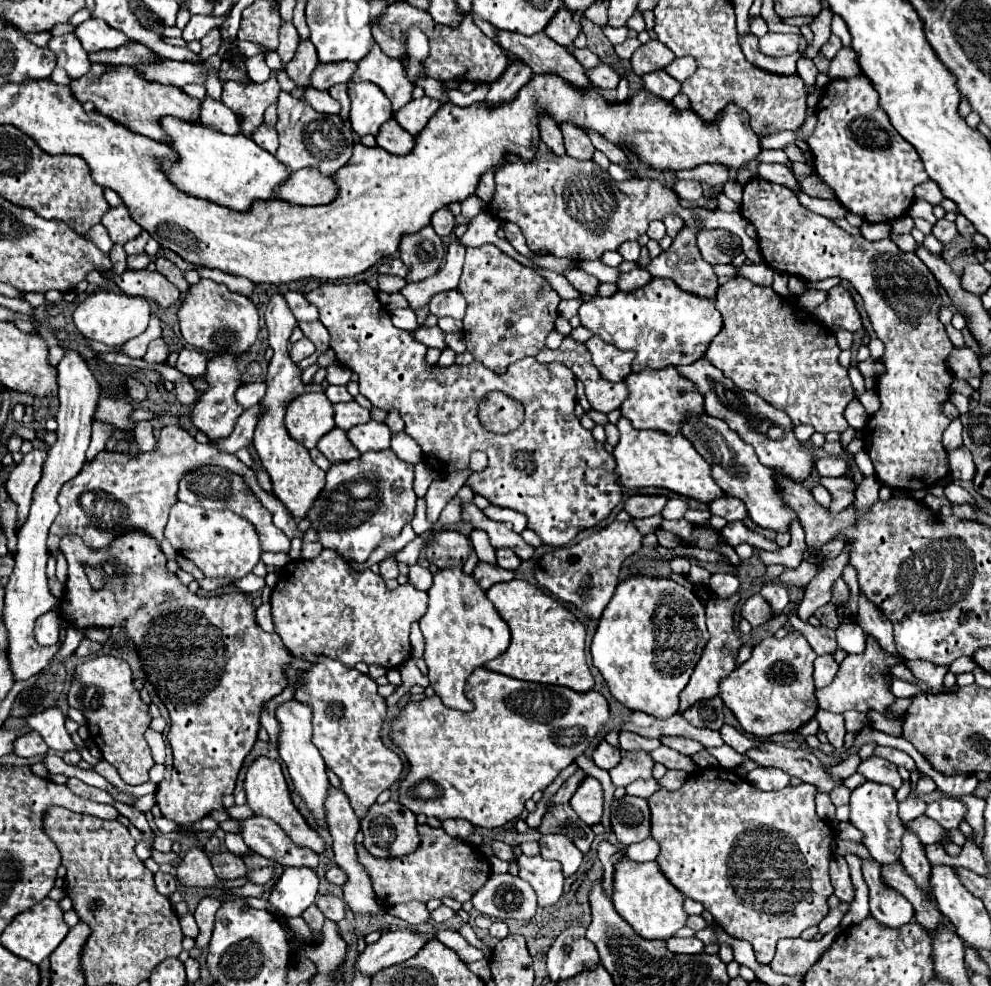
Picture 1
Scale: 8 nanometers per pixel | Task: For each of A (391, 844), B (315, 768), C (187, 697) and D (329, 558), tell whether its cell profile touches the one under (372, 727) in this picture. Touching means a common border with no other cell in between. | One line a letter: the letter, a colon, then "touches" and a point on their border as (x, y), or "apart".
A: touches (367, 810)
B: touches (311, 731)
C: touches (284, 673)
D: touches (323, 655)

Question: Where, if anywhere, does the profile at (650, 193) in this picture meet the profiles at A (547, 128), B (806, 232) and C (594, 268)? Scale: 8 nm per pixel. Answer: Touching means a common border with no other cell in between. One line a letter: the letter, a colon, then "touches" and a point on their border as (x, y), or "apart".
A: touches (551, 150)
B: touches (760, 250)
C: touches (588, 259)

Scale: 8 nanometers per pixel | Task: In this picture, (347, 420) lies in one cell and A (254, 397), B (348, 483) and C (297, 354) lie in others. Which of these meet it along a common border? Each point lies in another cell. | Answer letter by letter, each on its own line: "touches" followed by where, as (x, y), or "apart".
A: apart
B: apart
C: apart

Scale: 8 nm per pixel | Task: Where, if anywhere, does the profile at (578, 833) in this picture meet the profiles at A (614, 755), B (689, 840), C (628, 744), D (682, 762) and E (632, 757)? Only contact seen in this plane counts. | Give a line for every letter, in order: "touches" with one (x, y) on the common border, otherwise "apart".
A: apart
B: apart
C: apart
D: apart
E: apart

